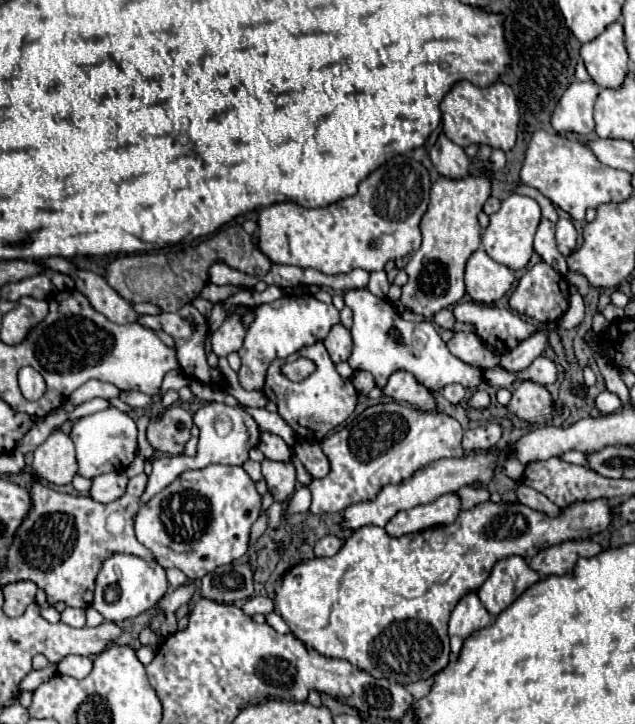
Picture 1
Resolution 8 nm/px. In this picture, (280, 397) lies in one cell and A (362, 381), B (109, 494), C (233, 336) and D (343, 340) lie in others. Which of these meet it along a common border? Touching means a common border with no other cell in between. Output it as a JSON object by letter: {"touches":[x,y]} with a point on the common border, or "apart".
{"A":{"touches":[353,386]},"B":"apart","C":"apart","D":{"touches":[328,353]}}

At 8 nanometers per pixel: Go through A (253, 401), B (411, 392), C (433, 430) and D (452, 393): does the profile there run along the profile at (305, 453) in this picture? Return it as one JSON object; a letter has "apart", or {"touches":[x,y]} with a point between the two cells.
{"A":"apart","B":"apart","C":{"touches":[327,459]},"D":"apart"}

